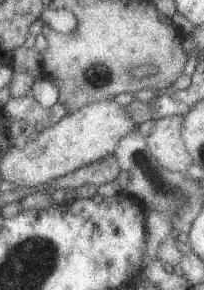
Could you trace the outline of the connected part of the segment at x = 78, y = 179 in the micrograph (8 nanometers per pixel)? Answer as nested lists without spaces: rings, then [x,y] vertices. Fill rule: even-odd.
[[[112,154],[102,161],[90,164],[90,166],[83,167],[66,177],[50,182],[50,189],[46,192],[52,194],[58,188],[72,188],[76,191],[84,184],[92,184],[97,188],[106,182],[116,181],[120,172],[122,172],[122,168],[117,162],[115,154]]]

